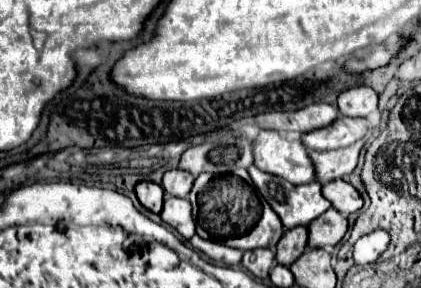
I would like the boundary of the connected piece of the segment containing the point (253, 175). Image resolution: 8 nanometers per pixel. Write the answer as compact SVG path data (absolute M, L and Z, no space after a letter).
M254 165L248 167L248 173L260 195L270 203L274 213L284 223L284 229L308 225L330 207L330 201L320 193L318 181L292 185L276 175L256 169Z

